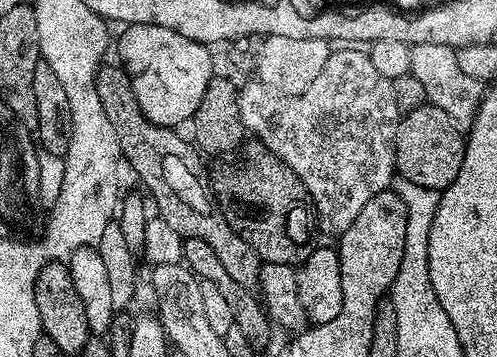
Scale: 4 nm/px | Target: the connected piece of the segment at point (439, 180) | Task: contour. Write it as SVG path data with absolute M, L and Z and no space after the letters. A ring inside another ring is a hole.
M426 105L404 112L395 141L396 174L407 181L415 181L415 185L440 193L453 184L455 177L459 177L465 156L465 140L466 136L453 124L451 117L443 113L443 109Z

